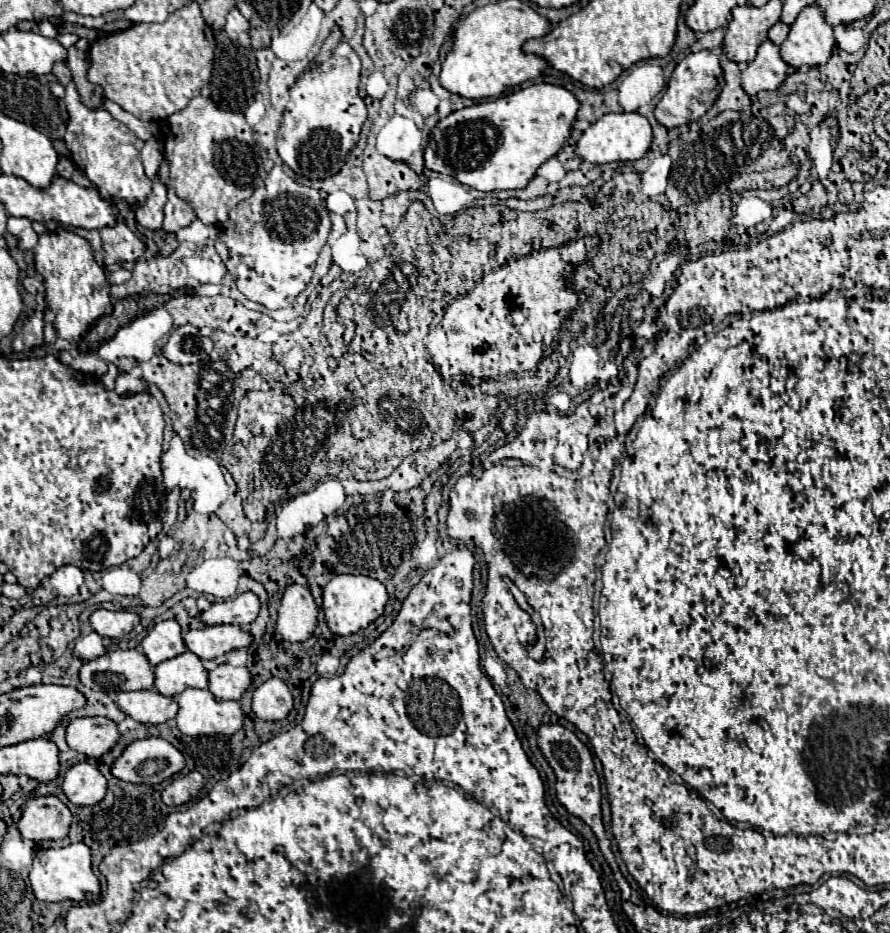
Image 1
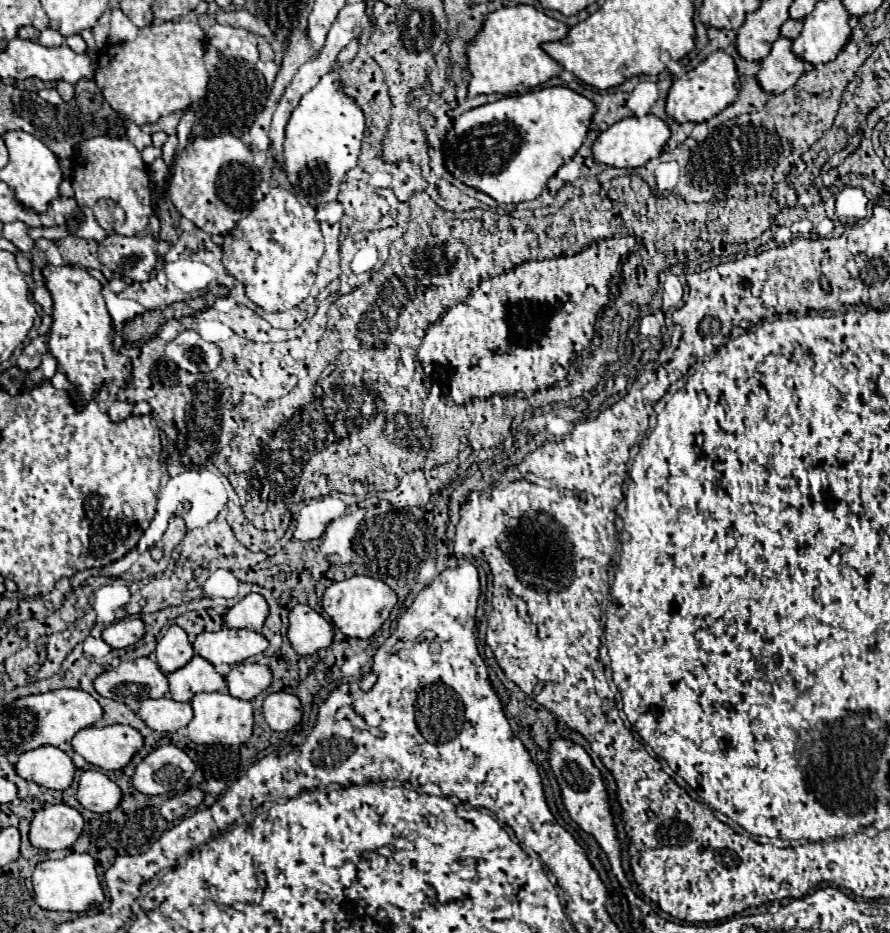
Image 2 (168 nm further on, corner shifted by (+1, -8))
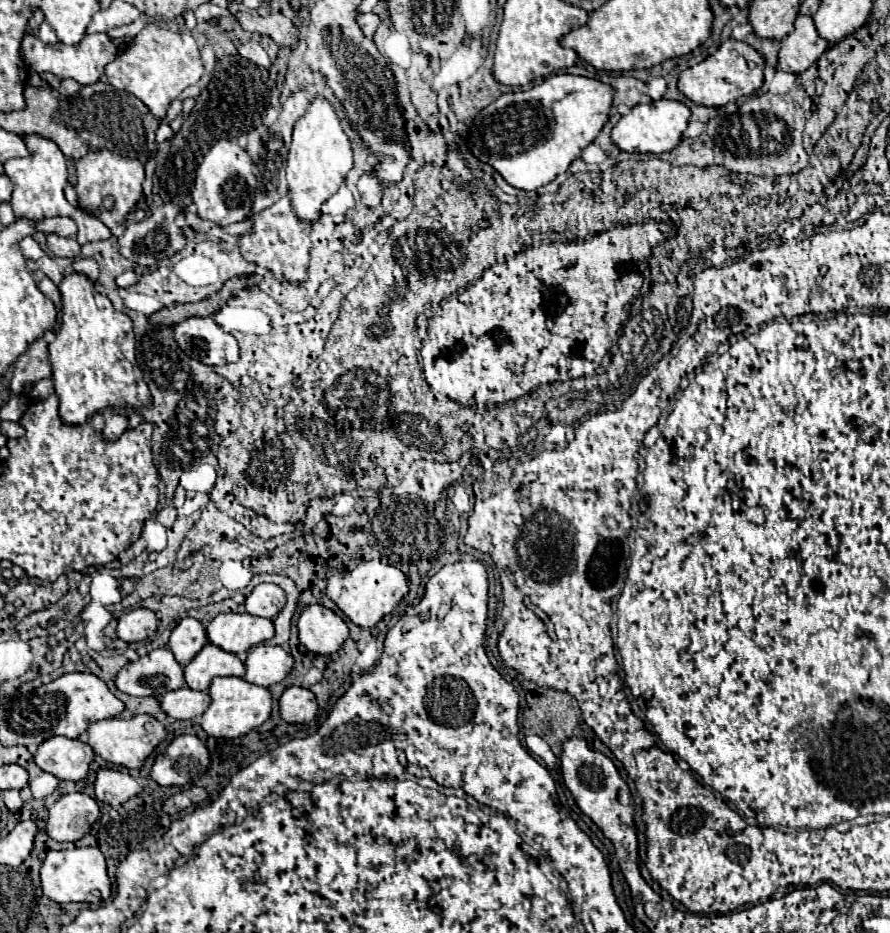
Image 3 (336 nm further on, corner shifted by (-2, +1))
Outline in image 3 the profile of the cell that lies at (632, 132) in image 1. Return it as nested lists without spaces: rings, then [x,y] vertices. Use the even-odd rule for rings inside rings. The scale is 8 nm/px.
[[[671,99],[651,101],[645,105],[637,105],[627,115],[623,115],[619,119],[619,123],[613,127],[611,137],[621,151],[659,155],[665,151],[673,151],[681,143],[681,137],[683,137],[683,131],[687,129],[689,117],[691,117],[691,111],[681,101],[671,101]]]

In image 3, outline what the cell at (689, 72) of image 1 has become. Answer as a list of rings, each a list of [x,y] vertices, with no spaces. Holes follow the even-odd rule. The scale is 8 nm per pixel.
[[[727,39],[711,57],[681,73],[679,89],[693,103],[707,105],[707,107],[725,107],[727,103],[757,91],[763,85],[763,69],[765,69],[765,59],[759,51],[755,51],[745,41]]]

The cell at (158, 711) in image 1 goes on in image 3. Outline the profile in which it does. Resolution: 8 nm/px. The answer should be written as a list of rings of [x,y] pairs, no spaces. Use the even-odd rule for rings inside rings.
[[[181,687],[177,691],[169,691],[161,697],[163,711],[173,719],[195,719],[201,717],[211,703],[209,693],[195,691],[189,687]]]

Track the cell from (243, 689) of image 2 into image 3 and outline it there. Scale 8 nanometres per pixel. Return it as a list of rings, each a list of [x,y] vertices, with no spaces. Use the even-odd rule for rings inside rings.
[[[257,645],[247,653],[245,665],[247,671],[243,675],[245,681],[255,683],[255,685],[263,685],[269,687],[273,683],[283,681],[289,671],[293,669],[293,655],[279,647],[279,645]]]

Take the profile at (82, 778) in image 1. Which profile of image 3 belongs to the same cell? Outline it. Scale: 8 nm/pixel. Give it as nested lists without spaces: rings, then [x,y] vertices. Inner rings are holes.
[[[101,769],[95,781],[95,797],[113,807],[139,795],[143,789],[135,777],[115,769]]]

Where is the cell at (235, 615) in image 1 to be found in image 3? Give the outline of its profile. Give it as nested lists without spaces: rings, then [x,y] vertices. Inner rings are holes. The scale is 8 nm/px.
[[[261,583],[251,591],[251,595],[247,595],[245,611],[251,615],[275,619],[281,613],[281,609],[285,607],[285,603],[287,603],[285,591],[279,585]]]

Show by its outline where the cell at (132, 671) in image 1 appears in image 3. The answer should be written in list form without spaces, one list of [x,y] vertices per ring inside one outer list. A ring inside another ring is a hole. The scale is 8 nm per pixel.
[[[163,647],[151,651],[135,663],[125,665],[117,673],[115,685],[129,695],[159,697],[167,691],[185,687],[185,677],[175,655]]]

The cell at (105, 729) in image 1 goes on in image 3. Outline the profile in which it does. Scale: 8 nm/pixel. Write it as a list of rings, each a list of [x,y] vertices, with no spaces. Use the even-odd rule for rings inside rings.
[[[135,715],[131,719],[113,717],[113,719],[91,723],[87,729],[87,743],[93,747],[93,751],[99,757],[103,757],[105,761],[109,761],[113,765],[123,765],[127,769],[143,767],[145,759],[155,751],[155,747],[165,737],[167,737],[167,729],[163,727],[163,723],[159,723],[151,715]]]

